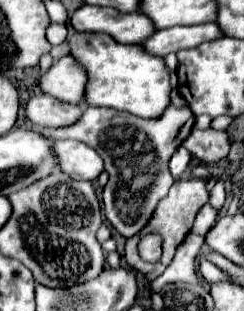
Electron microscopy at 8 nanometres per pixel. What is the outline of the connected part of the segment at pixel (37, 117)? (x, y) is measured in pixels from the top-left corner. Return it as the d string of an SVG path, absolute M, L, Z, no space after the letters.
M47 94L31 98L25 110L27 118L35 126L45 126L45 128L61 128L61 126L75 124L77 118L81 118L81 112L83 108L79 104L61 102Z

